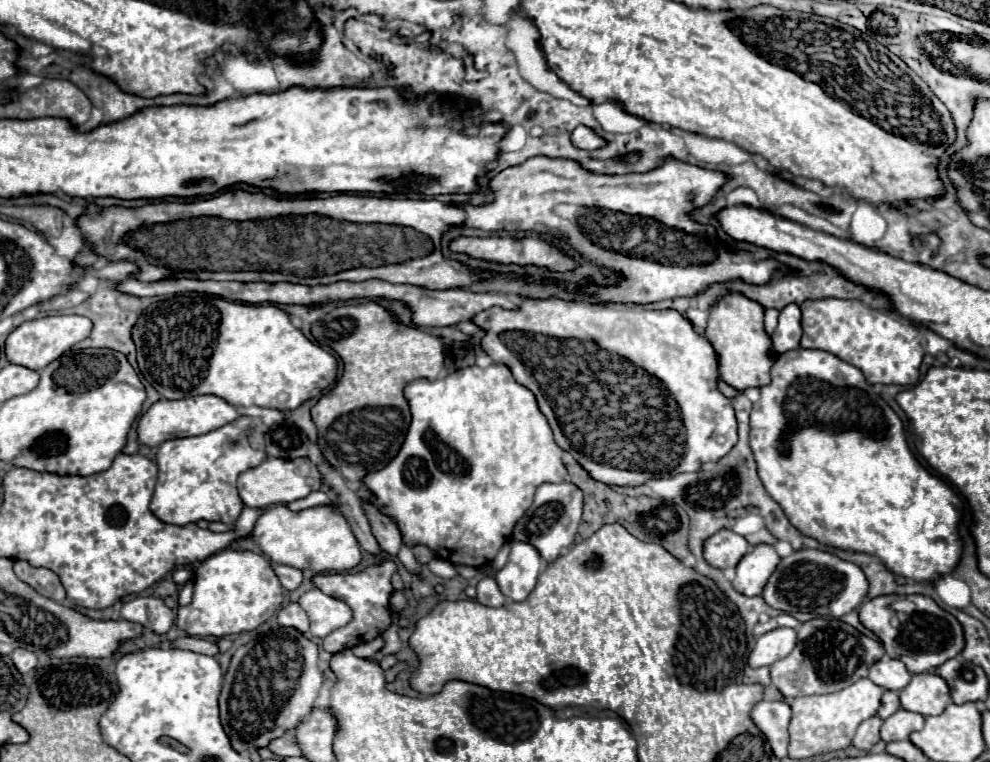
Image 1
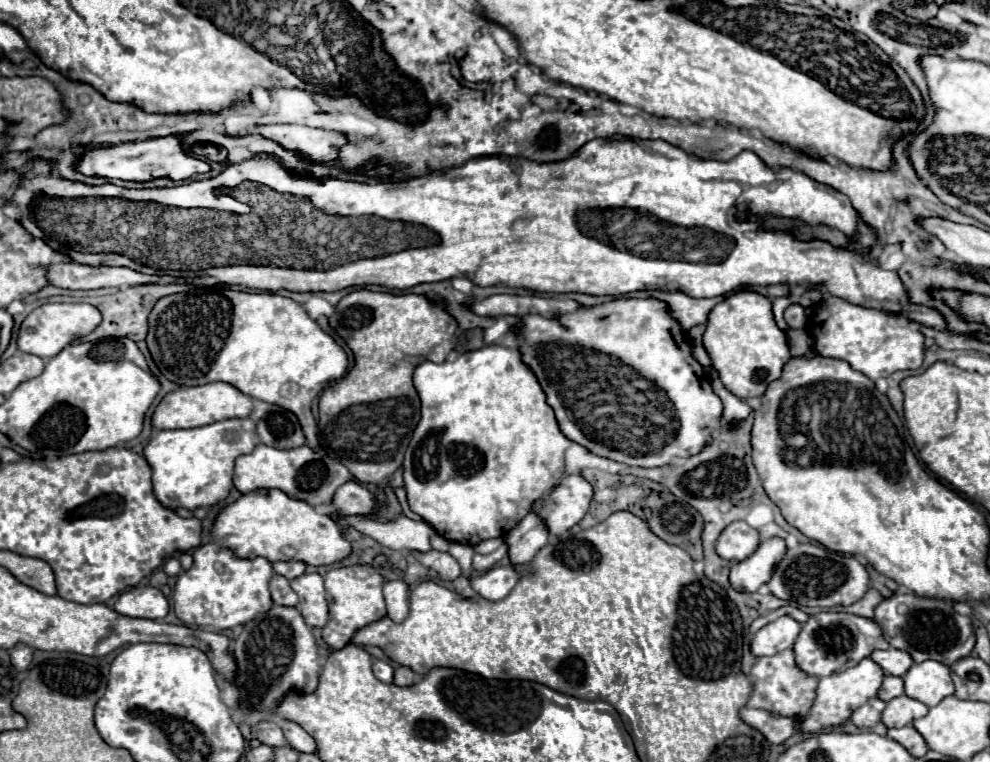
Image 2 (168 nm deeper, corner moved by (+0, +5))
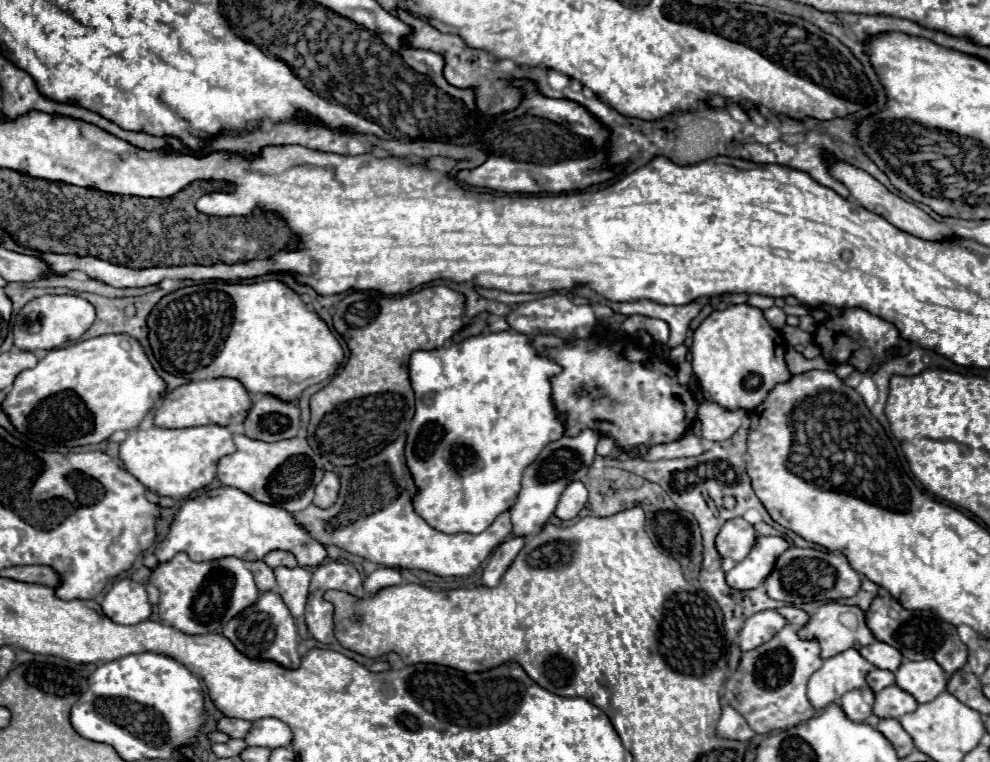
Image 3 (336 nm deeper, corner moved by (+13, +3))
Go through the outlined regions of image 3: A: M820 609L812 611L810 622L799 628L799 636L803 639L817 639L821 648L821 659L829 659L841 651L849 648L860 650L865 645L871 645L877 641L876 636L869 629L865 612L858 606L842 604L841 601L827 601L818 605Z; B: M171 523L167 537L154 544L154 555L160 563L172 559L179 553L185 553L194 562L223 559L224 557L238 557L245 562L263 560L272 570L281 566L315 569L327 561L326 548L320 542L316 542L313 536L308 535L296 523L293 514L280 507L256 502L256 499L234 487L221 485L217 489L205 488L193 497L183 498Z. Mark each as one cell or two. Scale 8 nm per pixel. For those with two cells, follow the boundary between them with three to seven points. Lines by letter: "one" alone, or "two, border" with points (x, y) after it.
A: one
B: two, border (263, 559), (271, 550), (288, 550), (295, 558), (297, 565)

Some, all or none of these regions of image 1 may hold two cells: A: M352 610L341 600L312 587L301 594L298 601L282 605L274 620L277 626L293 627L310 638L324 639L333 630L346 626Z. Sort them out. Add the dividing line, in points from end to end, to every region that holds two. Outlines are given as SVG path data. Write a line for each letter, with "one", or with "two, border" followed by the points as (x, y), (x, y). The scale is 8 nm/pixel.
A: two, border (298, 601), (297, 603), (308, 618), (309, 635)

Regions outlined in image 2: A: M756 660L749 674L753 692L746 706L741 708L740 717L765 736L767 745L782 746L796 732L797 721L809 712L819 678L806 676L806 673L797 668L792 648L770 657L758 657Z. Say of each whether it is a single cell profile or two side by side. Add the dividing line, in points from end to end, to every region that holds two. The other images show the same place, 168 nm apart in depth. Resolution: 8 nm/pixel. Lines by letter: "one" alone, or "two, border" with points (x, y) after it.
A: two, border (746, 706), (765, 708), (771, 712), (793, 716), (797, 720)

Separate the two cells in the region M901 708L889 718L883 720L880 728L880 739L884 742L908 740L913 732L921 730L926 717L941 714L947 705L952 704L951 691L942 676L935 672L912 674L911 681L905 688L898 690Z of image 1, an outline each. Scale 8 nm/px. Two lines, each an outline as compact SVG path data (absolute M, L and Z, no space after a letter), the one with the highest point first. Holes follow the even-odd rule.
M935 672L912 674L909 684L898 693L904 710L918 712L924 717L937 716L952 704L947 682Z
M899 708L896 713L883 720L880 728L880 739L884 742L896 742L896 740L908 740L913 732L921 730L926 717L918 712L911 712Z

